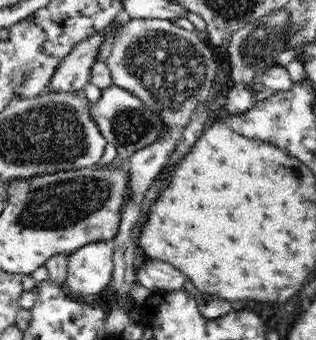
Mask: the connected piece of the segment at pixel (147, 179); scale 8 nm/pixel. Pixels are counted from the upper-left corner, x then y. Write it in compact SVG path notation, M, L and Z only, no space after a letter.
M128 19L128 23L119 28L113 40L110 55L106 58L113 85L131 91L149 110L159 112L158 116L166 130L151 145L136 150L125 162L128 167L128 178L131 178L131 193L123 208L117 234L112 238L114 269L111 288L113 298L119 306L130 308L130 288L136 282L137 254L139 249L133 243L131 228L137 222L139 206L144 201L144 194L151 188L155 178L163 171L169 156L173 154L175 142L179 142L185 124L191 120L195 108L207 100L209 90L215 83L217 62L212 47L206 42L204 35L174 25L170 20Z

